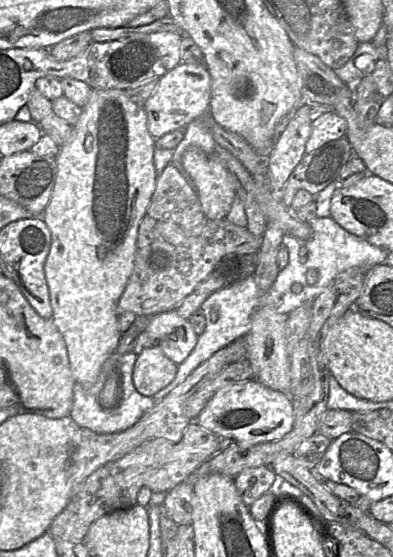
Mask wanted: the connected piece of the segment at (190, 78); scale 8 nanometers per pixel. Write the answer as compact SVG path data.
M180 63L163 75L156 90L145 103L148 130L157 140L175 130L184 129L195 120L210 116L211 78L203 65Z

